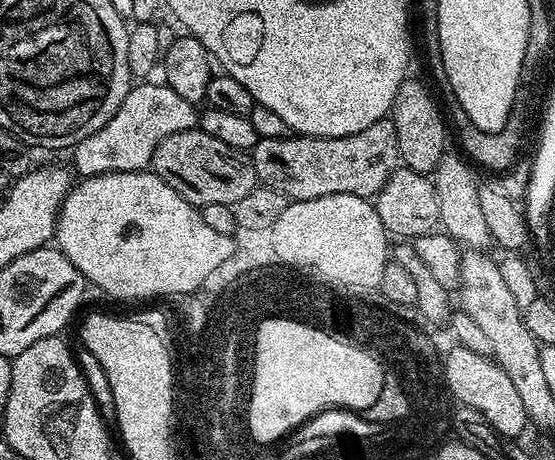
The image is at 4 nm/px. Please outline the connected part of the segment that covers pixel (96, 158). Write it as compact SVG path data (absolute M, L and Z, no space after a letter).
M141 81L130 86L123 105L119 105L111 121L107 121L107 125L91 137L83 137L83 141L72 148L71 167L78 176L90 179L103 173L144 171L150 166L155 149L165 137L198 126L199 111L194 103L183 101L183 97L179 97L179 93L164 82L153 82Z

